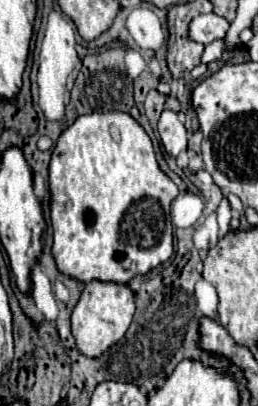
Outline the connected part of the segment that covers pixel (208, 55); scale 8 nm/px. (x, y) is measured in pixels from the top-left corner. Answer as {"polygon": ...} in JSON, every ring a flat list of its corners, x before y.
{"polygon":[[220,38,220,40,214,40,212,44,206,46,204,54,202,54,202,62,204,64,210,64,214,60,220,60,222,58,222,52,224,52,224,46,226,46,226,40]]}

